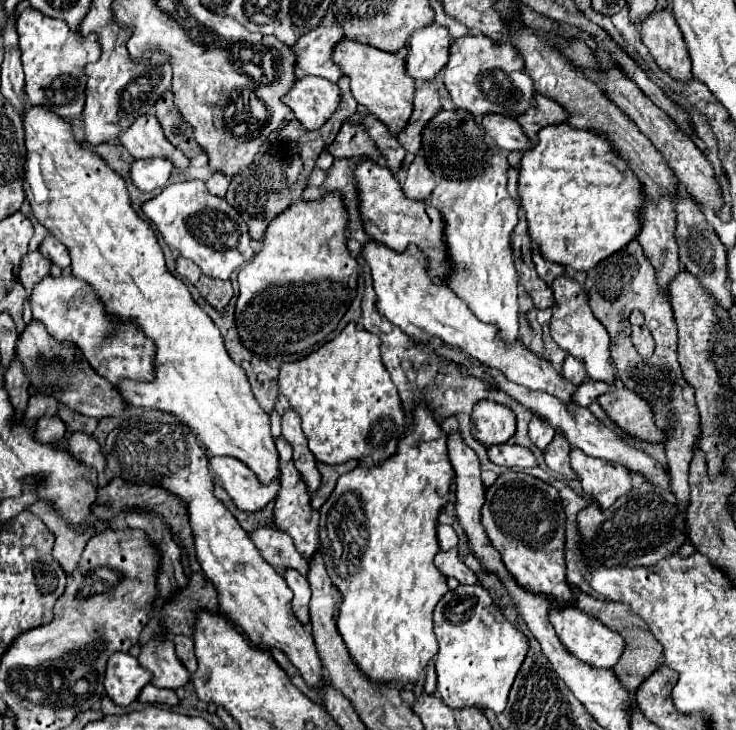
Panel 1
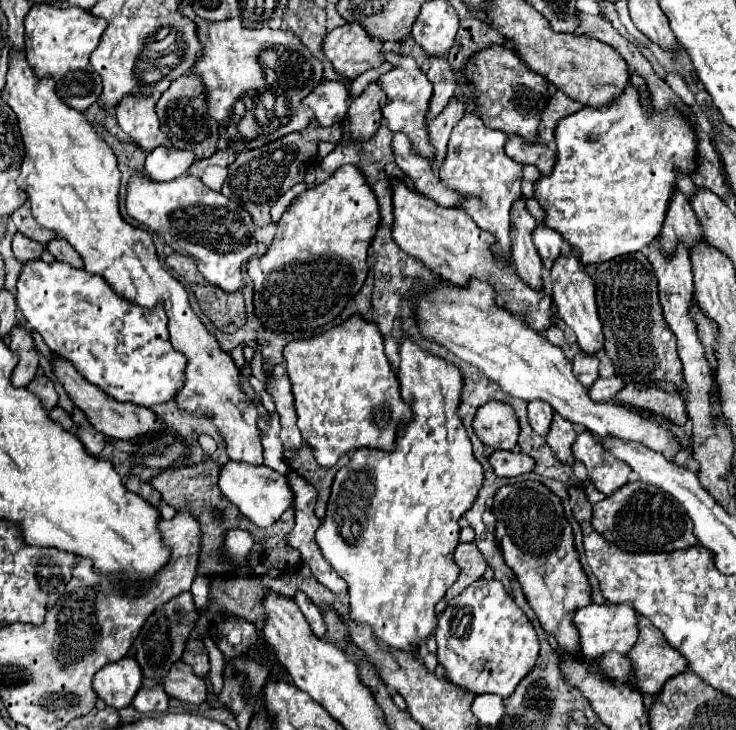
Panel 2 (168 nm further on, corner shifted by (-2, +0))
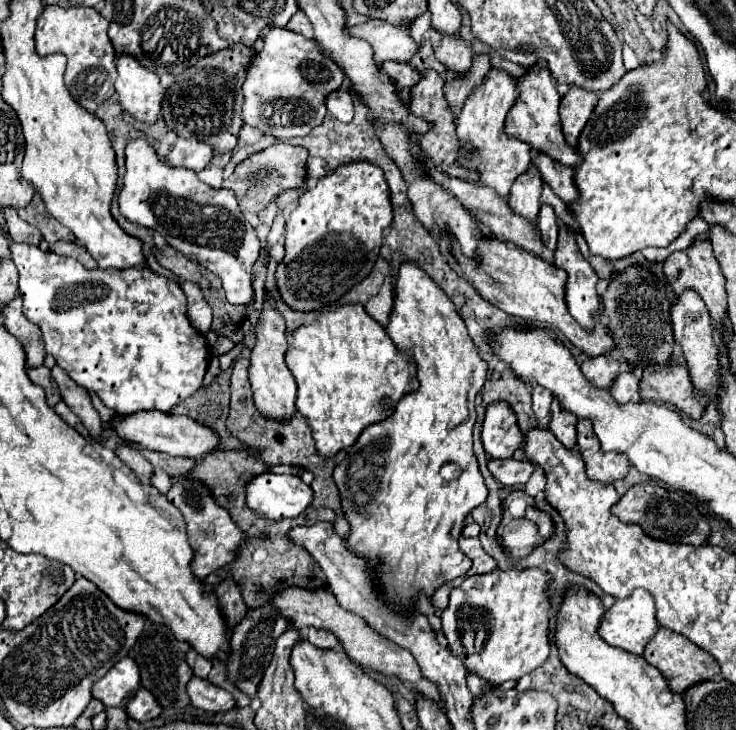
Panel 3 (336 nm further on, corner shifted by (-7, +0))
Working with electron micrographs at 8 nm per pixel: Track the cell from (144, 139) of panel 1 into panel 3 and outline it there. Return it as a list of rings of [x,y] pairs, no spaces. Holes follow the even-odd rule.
[[[128,55],[118,57],[116,67],[118,67],[118,79],[114,87],[120,97],[122,109],[130,113],[136,121],[154,125],[162,101],[160,79]]]

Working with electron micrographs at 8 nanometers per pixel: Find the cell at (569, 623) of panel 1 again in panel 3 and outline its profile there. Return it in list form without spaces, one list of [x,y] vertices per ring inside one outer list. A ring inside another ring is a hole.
[[[636,589],[628,599],[616,601],[610,609],[606,609],[606,613],[602,615],[600,625],[598,625],[598,635],[604,637],[604,641],[614,647],[620,647],[620,649],[634,653],[634,655],[642,655],[646,643],[652,639],[652,635],[658,629],[654,613],[656,611],[654,611],[652,595],[644,589]]]

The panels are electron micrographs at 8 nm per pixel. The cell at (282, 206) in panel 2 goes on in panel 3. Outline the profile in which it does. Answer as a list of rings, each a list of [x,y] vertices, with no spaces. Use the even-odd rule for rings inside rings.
[[[261,254],[259,259],[253,265],[252,277],[253,288],[255,292],[254,308],[261,310],[264,303],[264,285],[266,280],[266,266],[270,258],[268,255]]]

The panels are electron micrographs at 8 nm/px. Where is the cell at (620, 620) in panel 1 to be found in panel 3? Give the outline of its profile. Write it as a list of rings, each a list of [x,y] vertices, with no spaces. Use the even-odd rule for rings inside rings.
[[[658,627],[656,635],[650,639],[648,647],[644,649],[644,659],[650,665],[654,665],[658,671],[662,671],[662,675],[668,681],[668,687],[676,693],[684,693],[688,689],[688,685],[692,687],[694,683],[712,679],[720,673],[720,667],[718,667],[716,659],[712,659],[712,655],[702,651],[700,647],[694,647],[694,643],[690,643],[682,635],[670,631],[670,629],[664,629],[664,627]]]

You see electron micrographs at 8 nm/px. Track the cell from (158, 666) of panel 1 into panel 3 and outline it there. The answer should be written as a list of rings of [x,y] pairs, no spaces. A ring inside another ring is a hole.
[[[192,677],[188,681],[188,697],[190,697],[190,703],[198,709],[204,709],[204,711],[212,711],[212,713],[218,713],[218,711],[228,711],[234,707],[234,699],[228,691],[216,687],[214,683],[210,683],[208,679],[200,679],[200,677]]]

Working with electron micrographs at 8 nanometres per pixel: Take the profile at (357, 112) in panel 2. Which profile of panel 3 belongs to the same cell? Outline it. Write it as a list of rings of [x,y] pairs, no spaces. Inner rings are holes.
[[[388,61],[388,63],[380,65],[380,73],[388,75],[392,79],[392,83],[396,83],[402,103],[408,105],[410,103],[410,87],[418,81],[418,71],[410,63]]]

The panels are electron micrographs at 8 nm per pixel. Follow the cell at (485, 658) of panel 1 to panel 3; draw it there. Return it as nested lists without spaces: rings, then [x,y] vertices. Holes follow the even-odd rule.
[[[508,569],[508,571],[490,571],[484,575],[466,577],[462,585],[454,587],[450,593],[450,603],[442,611],[442,631],[448,639],[448,649],[464,663],[470,673],[480,675],[494,687],[502,687],[508,681],[518,681],[524,675],[530,675],[540,667],[548,655],[548,611],[550,603],[544,593],[548,575],[540,569]]]

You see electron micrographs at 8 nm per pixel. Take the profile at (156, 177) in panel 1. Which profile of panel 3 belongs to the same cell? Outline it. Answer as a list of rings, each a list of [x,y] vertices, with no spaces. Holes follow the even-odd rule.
[[[178,139],[176,145],[170,149],[170,153],[164,157],[164,163],[168,163],[170,167],[202,171],[212,157],[214,151],[210,145],[196,139]]]

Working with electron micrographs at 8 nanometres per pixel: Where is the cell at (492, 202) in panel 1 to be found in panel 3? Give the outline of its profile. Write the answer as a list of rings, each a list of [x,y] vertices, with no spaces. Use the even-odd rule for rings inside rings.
[[[492,69],[486,81],[470,93],[470,97],[462,107],[460,117],[456,119],[456,133],[460,141],[460,147],[456,151],[456,163],[460,167],[476,171],[478,183],[492,187],[502,199],[508,197],[508,191],[516,181],[516,177],[528,171],[530,155],[532,155],[532,147],[528,143],[504,133],[506,113],[514,105],[516,97],[518,97],[516,81],[508,73]],[[466,147],[472,147],[472,149],[466,149]]]

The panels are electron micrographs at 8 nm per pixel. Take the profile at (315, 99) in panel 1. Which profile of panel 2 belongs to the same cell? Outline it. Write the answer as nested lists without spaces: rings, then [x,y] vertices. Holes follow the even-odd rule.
[[[323,81],[307,99],[303,99],[303,105],[311,107],[315,113],[315,119],[321,125],[335,125],[341,123],[349,109],[349,93],[347,87],[339,81]]]

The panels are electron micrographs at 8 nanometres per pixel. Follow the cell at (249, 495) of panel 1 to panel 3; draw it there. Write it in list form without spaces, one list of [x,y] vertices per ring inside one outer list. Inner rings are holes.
[[[264,473],[248,481],[246,503],[258,515],[282,521],[298,517],[312,501],[312,489],[298,475]]]

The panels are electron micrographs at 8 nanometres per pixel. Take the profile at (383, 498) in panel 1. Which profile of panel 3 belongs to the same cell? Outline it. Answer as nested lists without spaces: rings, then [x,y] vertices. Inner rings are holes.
[[[404,263],[400,267],[394,309],[386,333],[398,351],[410,355],[416,363],[420,387],[398,401],[390,419],[362,431],[358,441],[348,449],[346,459],[336,467],[334,481],[340,489],[344,519],[348,519],[350,525],[346,537],[348,551],[362,555],[362,559],[368,559],[368,563],[376,567],[376,575],[380,575],[380,583],[384,583],[384,601],[388,607],[400,611],[400,615],[412,615],[420,593],[430,599],[440,585],[464,577],[472,567],[472,561],[458,549],[458,539],[466,515],[488,497],[478,459],[472,451],[472,427],[476,421],[474,401],[486,381],[488,365],[478,357],[454,303],[416,263]],[[444,465],[452,465],[456,477],[446,479],[440,473]]]

